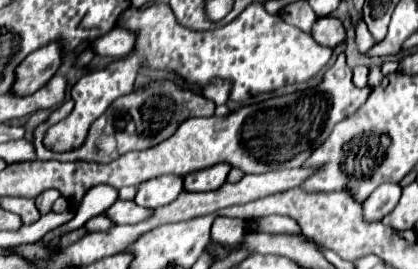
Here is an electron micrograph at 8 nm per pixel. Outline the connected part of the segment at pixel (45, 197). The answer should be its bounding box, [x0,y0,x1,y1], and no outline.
[35,190,59,214]

